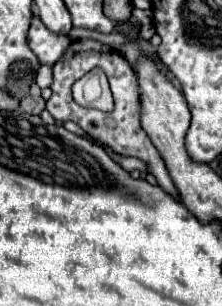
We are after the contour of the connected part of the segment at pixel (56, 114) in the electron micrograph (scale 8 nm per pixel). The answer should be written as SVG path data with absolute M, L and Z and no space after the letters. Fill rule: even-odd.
M94 39L74 41L66 49L62 59L58 59L54 63L54 83L50 85L50 89L52 89L52 97L46 101L46 109L52 113L52 117L56 121L74 121L88 135L92 135L94 139L100 139L100 143L110 145L116 153L132 155L132 157L138 157L138 159L146 161L148 167L150 167L150 173L156 175L158 185L162 185L164 189L168 189L168 193L178 197L176 187L174 187L172 179L168 177L168 171L164 167L162 157L158 155L156 147L152 145L152 141L148 139L148 135L140 127L140 87L138 87L138 77L136 77L134 69L124 61L124 57L118 51L114 51L108 45L104 45L100 41L94 41ZM94 67L100 67L106 73L106 77L108 77L108 83L110 83L110 89L112 89L112 95L114 95L114 111L110 111L110 113L102 113L98 109L80 107L72 99L72 91L70 91L72 83L78 81L82 75L86 75ZM108 121L114 121L114 125L110 127Z

